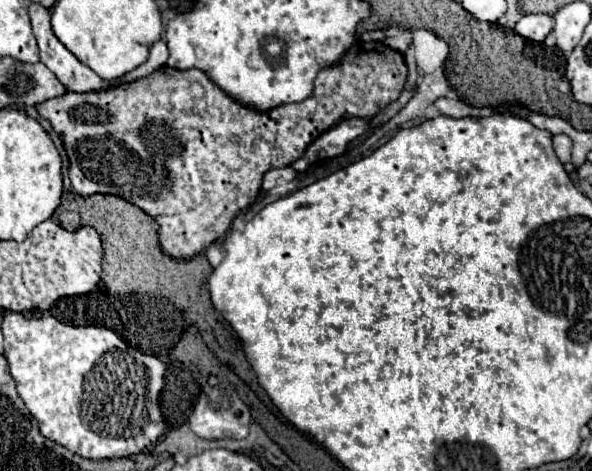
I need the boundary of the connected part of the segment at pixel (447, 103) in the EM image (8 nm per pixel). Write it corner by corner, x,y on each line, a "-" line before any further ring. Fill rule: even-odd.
439,97
435,103
433,103
439,113
443,115
449,115
449,117
487,117
491,113
497,113
495,109
491,107
483,107
483,109
477,109
477,107
471,107
463,101
455,101
455,99
447,99
447,97

